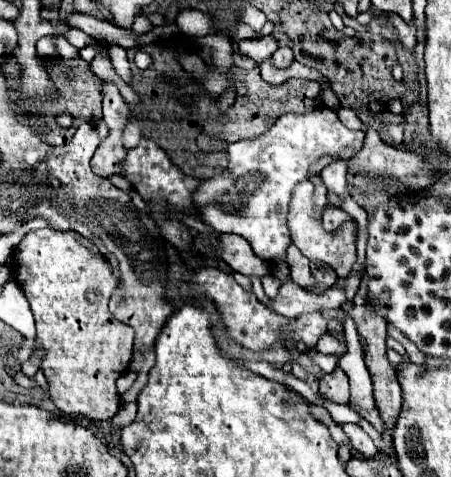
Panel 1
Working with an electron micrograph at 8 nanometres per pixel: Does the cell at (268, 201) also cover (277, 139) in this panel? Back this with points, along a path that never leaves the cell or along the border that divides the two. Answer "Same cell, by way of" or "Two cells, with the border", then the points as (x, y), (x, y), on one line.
Same cell, by way of (282, 188)

